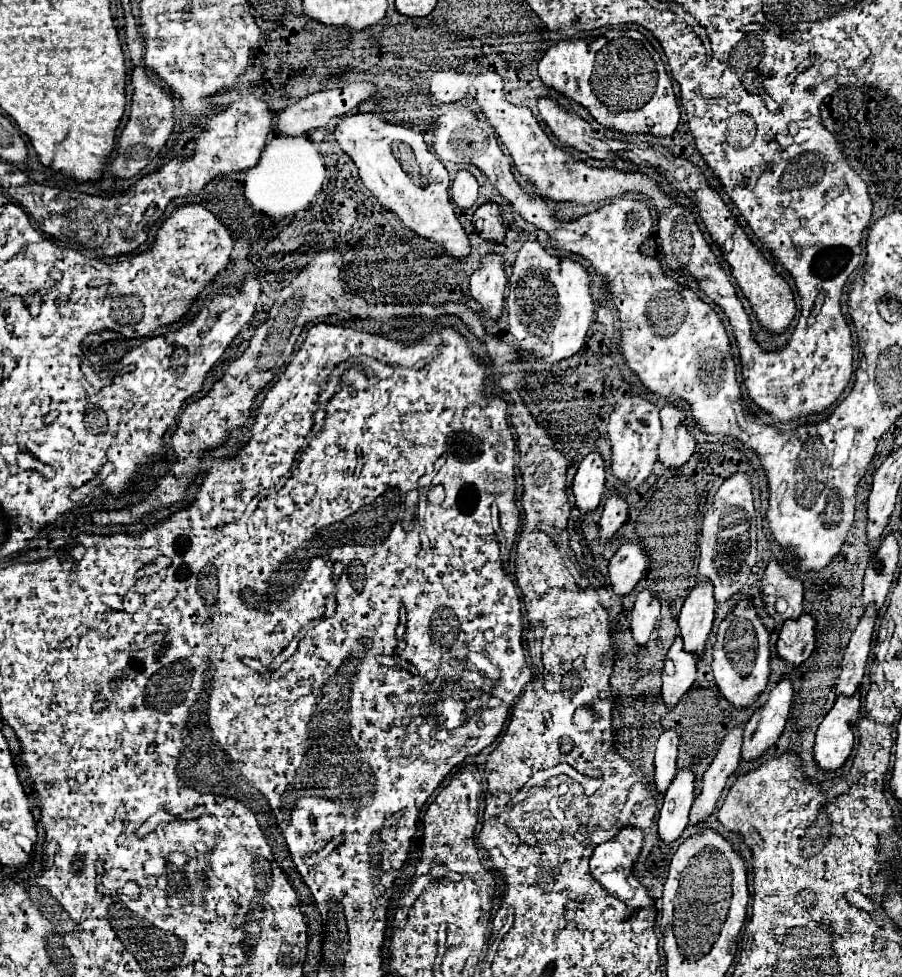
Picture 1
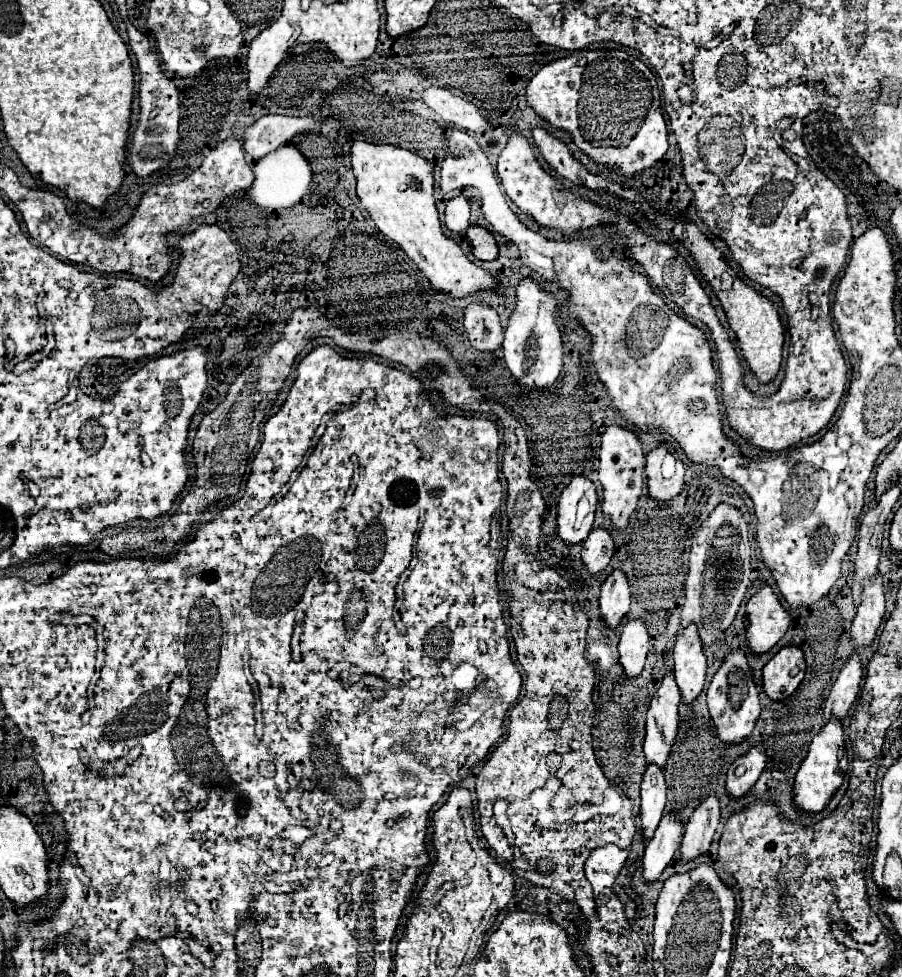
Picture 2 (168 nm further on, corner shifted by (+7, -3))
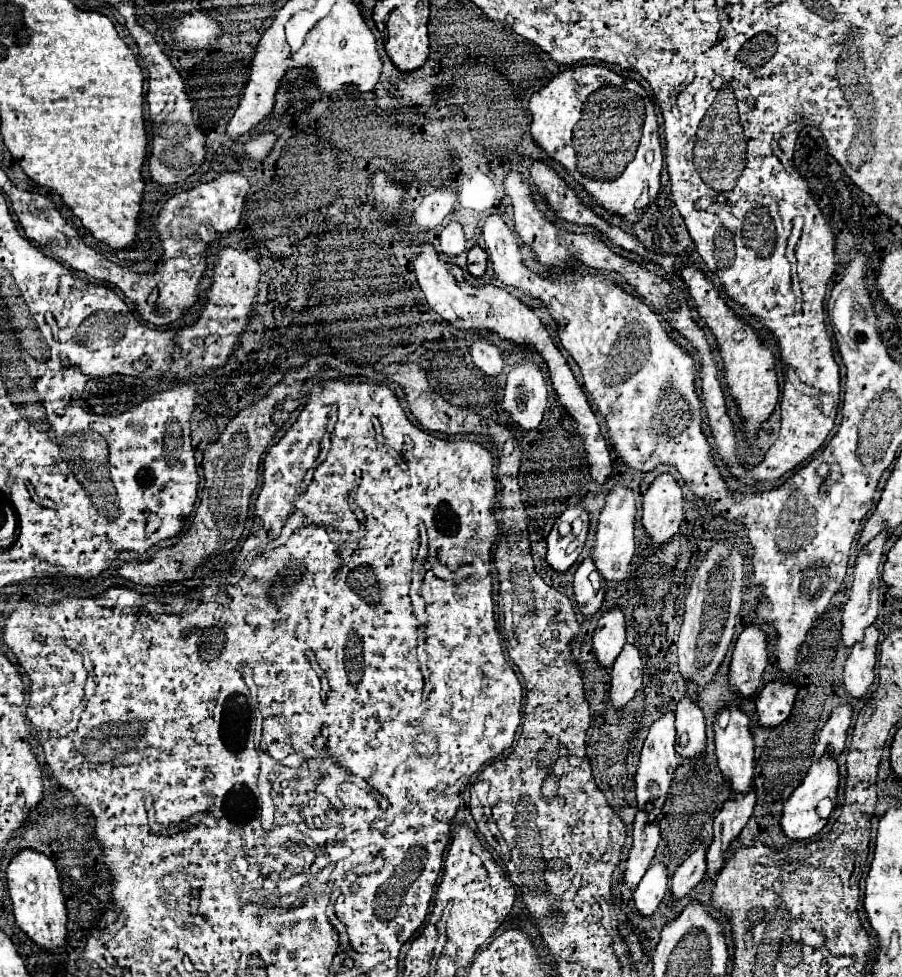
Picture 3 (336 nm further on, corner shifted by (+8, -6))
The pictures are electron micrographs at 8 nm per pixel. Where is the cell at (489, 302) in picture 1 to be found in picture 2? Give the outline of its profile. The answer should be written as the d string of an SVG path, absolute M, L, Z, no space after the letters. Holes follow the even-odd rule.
M472 302L464 310L464 328L476 350L492 352L502 346L502 326L498 312L482 302Z

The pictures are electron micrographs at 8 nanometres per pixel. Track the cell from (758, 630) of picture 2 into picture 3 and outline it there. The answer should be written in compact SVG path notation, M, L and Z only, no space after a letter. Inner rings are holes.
M745 625L739 635L729 665L729 687L741 699L753 699L761 685L761 675L767 665L767 637L755 625Z

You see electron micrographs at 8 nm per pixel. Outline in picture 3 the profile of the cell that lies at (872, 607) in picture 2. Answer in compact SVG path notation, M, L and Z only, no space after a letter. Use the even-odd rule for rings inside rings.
M869 627L861 643L855 643L849 649L845 663L843 685L849 699L863 699L869 695L869 687L875 681L875 651L877 651L877 627Z

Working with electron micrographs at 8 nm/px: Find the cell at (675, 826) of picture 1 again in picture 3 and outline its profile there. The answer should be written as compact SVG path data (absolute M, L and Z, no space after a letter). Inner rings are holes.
M651 863L649 871L643 875L643 881L633 893L637 911L643 917L651 917L667 891L667 869L661 863Z

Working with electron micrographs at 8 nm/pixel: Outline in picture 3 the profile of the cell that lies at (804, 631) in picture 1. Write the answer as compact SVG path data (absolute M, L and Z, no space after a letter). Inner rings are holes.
M767 683L765 689L755 699L757 707L757 725L773 729L783 723L793 707L797 687L789 683Z

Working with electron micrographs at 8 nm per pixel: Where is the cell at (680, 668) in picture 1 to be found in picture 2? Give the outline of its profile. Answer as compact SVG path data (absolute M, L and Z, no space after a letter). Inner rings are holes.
M668 672L662 678L662 684L654 694L646 714L644 756L646 762L654 762L660 768L664 768L670 746L678 734L678 704L680 690L672 672Z

